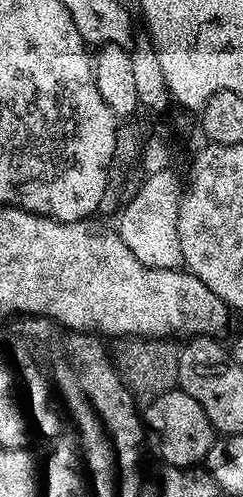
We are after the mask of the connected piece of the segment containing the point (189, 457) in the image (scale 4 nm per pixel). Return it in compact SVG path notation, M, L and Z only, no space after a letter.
M180 389L163 393L163 397L144 408L143 435L148 450L150 447L161 463L170 463L176 467L192 468L200 464L215 442L213 425L203 411L203 405L199 405L195 397Z

